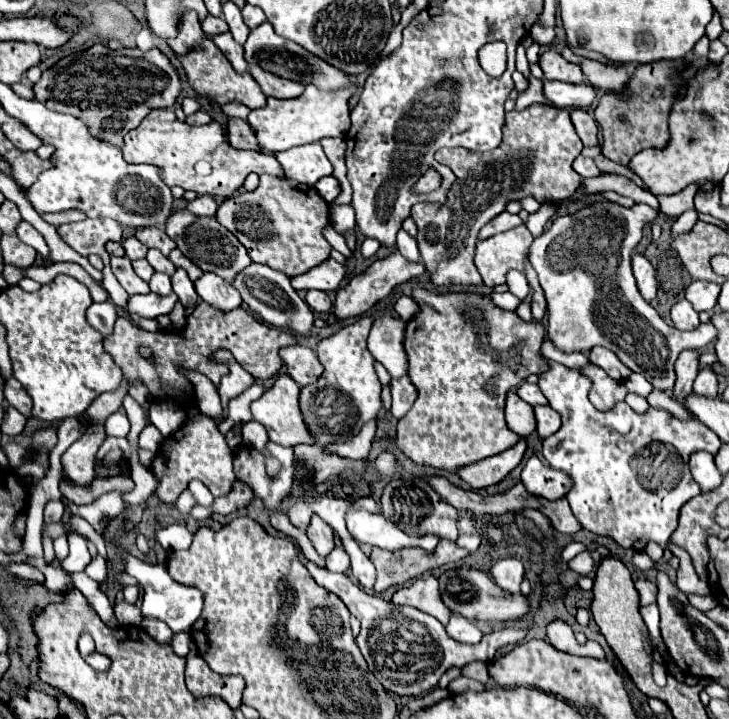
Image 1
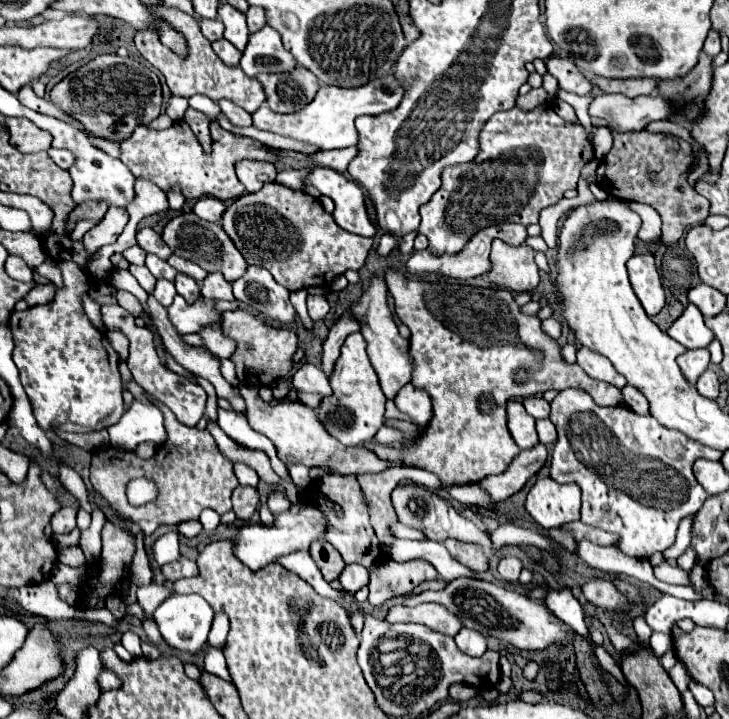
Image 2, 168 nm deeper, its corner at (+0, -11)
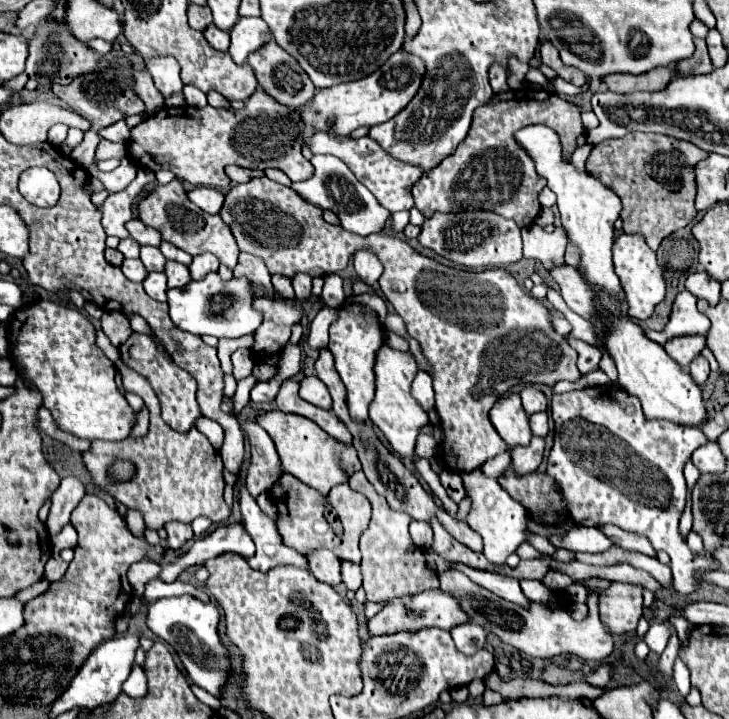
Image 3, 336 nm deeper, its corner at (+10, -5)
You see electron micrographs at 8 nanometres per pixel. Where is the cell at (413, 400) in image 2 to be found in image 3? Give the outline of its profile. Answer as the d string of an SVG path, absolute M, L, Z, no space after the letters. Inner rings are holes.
M417 372L413 384L411 384L411 394L413 398L421 404L425 412L429 412L435 404L433 400L433 386L431 386L431 376L427 372Z

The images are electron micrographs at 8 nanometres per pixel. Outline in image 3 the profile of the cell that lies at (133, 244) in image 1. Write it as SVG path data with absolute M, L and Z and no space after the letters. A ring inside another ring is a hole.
M123 238L117 246L117 250L125 256L125 258L139 258L139 244L133 242L133 238Z

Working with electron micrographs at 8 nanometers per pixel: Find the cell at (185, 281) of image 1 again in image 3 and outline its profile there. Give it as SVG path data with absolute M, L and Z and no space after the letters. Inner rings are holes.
M167 262L165 266L165 274L167 274L167 280L169 280L169 288L183 288L191 282L191 276L189 276L189 268L179 264L179 262Z

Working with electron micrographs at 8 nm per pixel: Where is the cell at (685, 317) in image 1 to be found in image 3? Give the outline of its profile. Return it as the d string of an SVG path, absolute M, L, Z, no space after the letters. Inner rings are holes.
M683 290L677 294L673 302L673 312L667 322L667 326L657 332L657 330L647 330L645 335L659 344L665 344L667 340L675 336L693 336L693 334L707 334L709 332L709 318L695 308L697 298Z

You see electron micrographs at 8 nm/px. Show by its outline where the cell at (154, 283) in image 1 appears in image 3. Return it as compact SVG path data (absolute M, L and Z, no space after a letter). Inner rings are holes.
M149 272L147 278L143 280L143 288L145 288L145 292L151 298L155 298L159 302L167 300L167 296L165 296L165 292L167 292L167 278L165 278L163 272Z

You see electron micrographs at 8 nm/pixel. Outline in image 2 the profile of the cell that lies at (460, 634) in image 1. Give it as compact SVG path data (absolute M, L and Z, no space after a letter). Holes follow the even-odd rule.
M461 628L459 634L455 636L455 642L457 642L457 646L465 654L469 654L473 658L479 658L479 656L483 656L487 652L487 640L485 640L485 636L481 632L475 632L475 630Z

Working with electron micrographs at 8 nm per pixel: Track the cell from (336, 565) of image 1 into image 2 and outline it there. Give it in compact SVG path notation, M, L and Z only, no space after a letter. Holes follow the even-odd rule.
M347 564L339 576L339 582L347 592L357 592L359 588L369 584L369 570L359 564Z

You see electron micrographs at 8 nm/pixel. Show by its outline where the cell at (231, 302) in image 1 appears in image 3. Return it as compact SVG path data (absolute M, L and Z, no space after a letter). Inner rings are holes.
M201 254L201 256L195 256L195 258L193 258L193 264L189 266L191 278L193 278L193 280L205 278L205 274L217 272L217 268L219 268L219 260L213 258L213 254Z

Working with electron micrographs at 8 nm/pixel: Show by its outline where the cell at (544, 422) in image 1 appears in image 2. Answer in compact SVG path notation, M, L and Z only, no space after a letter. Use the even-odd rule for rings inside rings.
M549 418L537 422L537 432L539 432L539 442L543 444L551 444L557 440L557 430Z

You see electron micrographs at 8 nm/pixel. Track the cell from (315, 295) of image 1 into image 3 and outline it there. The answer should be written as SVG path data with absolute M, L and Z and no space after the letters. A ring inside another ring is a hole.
M295 274L293 276L293 288L295 288L295 296L301 304L311 300L311 276L307 274Z

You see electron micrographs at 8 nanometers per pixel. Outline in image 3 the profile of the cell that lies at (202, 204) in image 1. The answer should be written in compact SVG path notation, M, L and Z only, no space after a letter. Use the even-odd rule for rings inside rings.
M193 188L189 192L189 200L193 200L203 212L217 214L221 210L221 206L223 206L225 196L215 188Z

